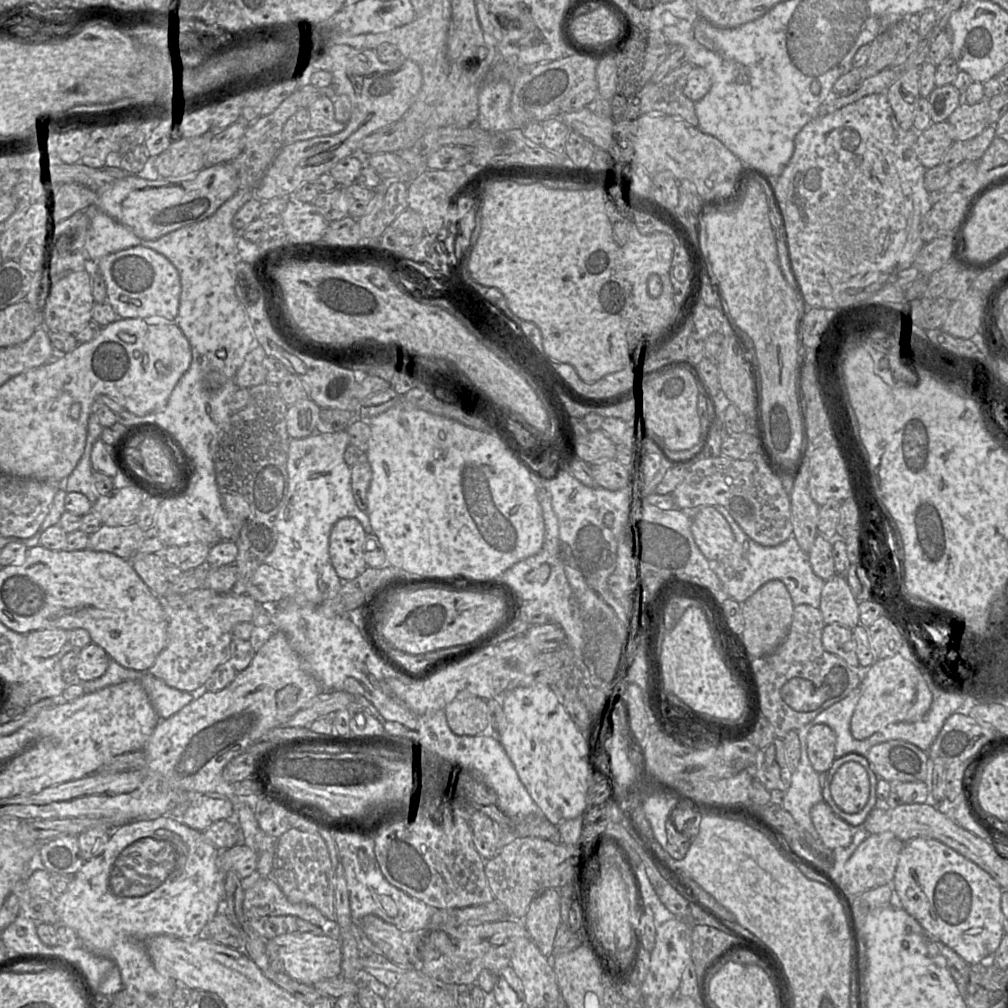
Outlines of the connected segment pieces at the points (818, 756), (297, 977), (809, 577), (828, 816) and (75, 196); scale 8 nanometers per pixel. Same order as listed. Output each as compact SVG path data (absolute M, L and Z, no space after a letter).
M825 724L814 725L806 739L808 759L818 773L826 772L835 760L836 736Z
M292 932L276 936L266 941L266 951L269 956L278 956L284 970L290 978L298 983L312 986L325 979L336 978L342 972L343 951L339 941L325 935L310 932Z
M723 506L713 507L727 520L734 535L734 544L729 554L721 559L709 561L711 569L722 582L724 592L729 598L744 603L765 583L780 580L786 586L794 606L807 604L819 608L825 581L814 574L808 553L800 548L795 537L791 536L776 546L762 546L743 532Z
M824 801L815 804L810 815L817 835L830 849L846 847L853 842L855 828L838 817Z
M66 183L53 202L47 204L51 210L52 226L88 208L98 208L96 201L96 191L81 183Z

